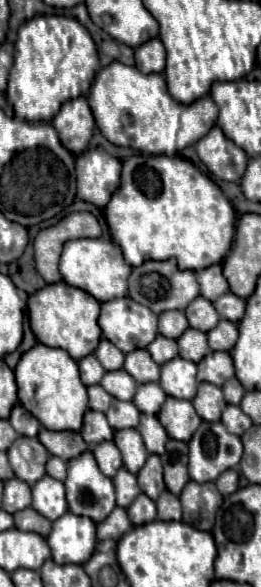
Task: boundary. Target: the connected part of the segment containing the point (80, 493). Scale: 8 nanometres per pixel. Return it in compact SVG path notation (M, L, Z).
M87 449L67 463L65 495L69 511L89 519L103 521L115 507L115 489L109 477L101 473L97 461Z

